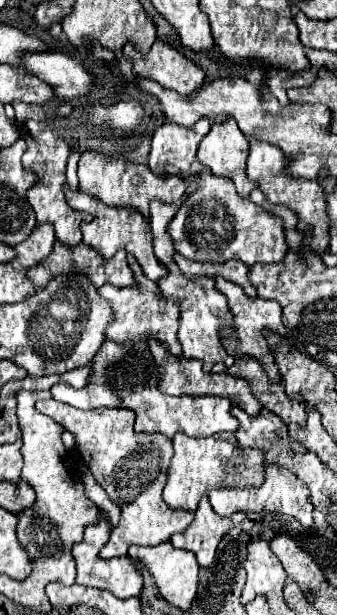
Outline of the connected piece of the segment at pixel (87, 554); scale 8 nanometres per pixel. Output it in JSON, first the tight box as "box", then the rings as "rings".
{"box":[73,511,143,599],"rings":[[[99,511],[97,523],[85,527],[85,539],[81,543],[73,545],[73,557],[77,561],[77,583],[87,585],[87,587],[95,587],[95,589],[107,589],[119,599],[137,597],[141,593],[141,587],[143,587],[143,577],[137,571],[135,563],[129,559],[129,555],[115,557],[115,559],[101,559],[99,557],[99,551],[109,541],[109,535],[111,535],[109,519],[105,517],[103,511]]]}

